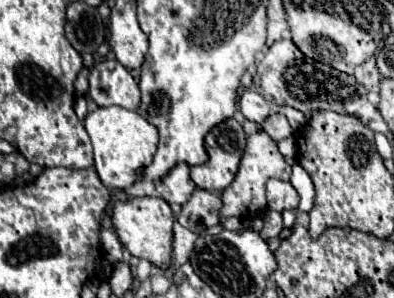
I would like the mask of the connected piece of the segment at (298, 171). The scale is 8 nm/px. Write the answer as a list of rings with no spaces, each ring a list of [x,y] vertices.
[[[293,162],[291,166],[292,175],[290,183],[301,194],[301,202],[299,202],[299,212],[309,212],[314,206],[315,188],[309,174],[297,164]]]

